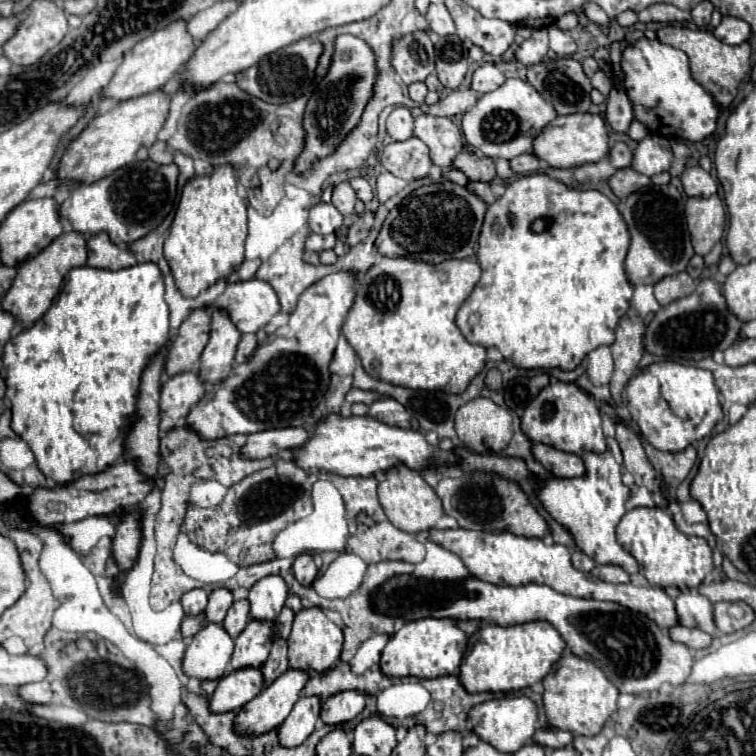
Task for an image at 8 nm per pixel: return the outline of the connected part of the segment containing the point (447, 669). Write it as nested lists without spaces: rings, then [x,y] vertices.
[[[420,619],[402,625],[402,629],[388,639],[380,657],[380,669],[388,677],[412,675],[418,679],[434,679],[452,675],[464,657],[466,645],[468,637],[456,627],[452,619]]]

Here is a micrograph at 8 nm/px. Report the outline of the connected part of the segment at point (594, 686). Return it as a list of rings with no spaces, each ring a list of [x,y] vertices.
[[[566,651],[560,661],[552,667],[552,671],[542,679],[544,685],[544,709],[552,727],[570,731],[574,735],[596,735],[608,721],[608,717],[616,711],[618,691],[612,683],[608,683],[606,675],[586,659],[578,659],[570,651]]]

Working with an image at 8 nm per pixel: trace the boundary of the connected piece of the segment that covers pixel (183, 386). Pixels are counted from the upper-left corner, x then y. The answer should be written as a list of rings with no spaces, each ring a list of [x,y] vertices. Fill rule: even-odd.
[[[192,371],[170,377],[160,391],[160,429],[170,431],[178,419],[184,419],[192,405],[204,395],[204,383]]]

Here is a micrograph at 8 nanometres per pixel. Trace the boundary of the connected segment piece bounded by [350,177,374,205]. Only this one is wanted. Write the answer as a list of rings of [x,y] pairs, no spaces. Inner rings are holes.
[[[356,177],[356,179],[352,179],[352,181],[350,181],[350,185],[352,185],[352,189],[356,191],[356,195],[358,195],[358,199],[360,199],[360,201],[364,201],[366,205],[372,201],[374,193],[372,193],[370,183],[368,183],[364,177]]]

